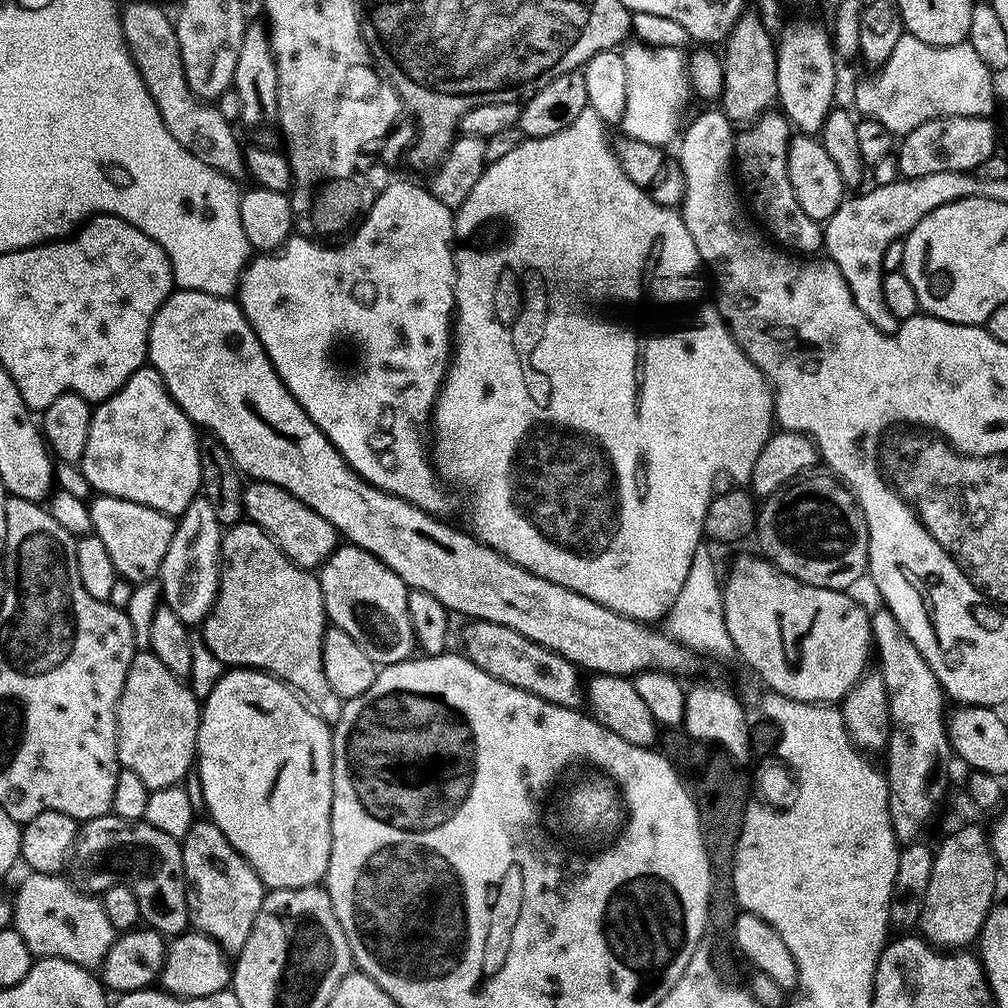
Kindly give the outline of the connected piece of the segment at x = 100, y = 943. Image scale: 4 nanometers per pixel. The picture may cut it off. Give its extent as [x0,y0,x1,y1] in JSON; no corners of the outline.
[12,872,118,970]

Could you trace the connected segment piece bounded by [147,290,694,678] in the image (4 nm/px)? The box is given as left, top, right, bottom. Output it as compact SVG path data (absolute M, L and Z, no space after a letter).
M173 291L152 319L147 363L163 378L172 401L188 415L193 424L203 431L205 428L213 432L211 435L229 452L229 457L245 477L282 486L294 494L294 498L306 502L310 510L322 514L322 518L326 518L326 522L330 522L330 526L334 526L347 543L374 554L374 558L394 570L394 574L398 574L398 578L402 578L409 588L434 594L434 598L438 598L438 602L442 602L449 613L456 615L457 612L460 616L468 616L464 618L506 626L530 638L535 644L556 652L588 674L614 674L632 678L637 672L681 674L691 670L693 649L685 648L673 640L667 631L655 632L652 629L655 627L611 612L606 606L566 586L558 586L510 562L477 540L471 531L459 532L443 524L440 521L443 519L433 513L424 512L418 506L363 480L292 397L235 299L211 296L205 292Z

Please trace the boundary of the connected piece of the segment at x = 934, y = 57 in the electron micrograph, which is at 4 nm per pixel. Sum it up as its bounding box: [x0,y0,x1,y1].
[854,33,994,136]

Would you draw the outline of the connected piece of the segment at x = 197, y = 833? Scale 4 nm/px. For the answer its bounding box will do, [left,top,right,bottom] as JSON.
[182,819,266,954]

